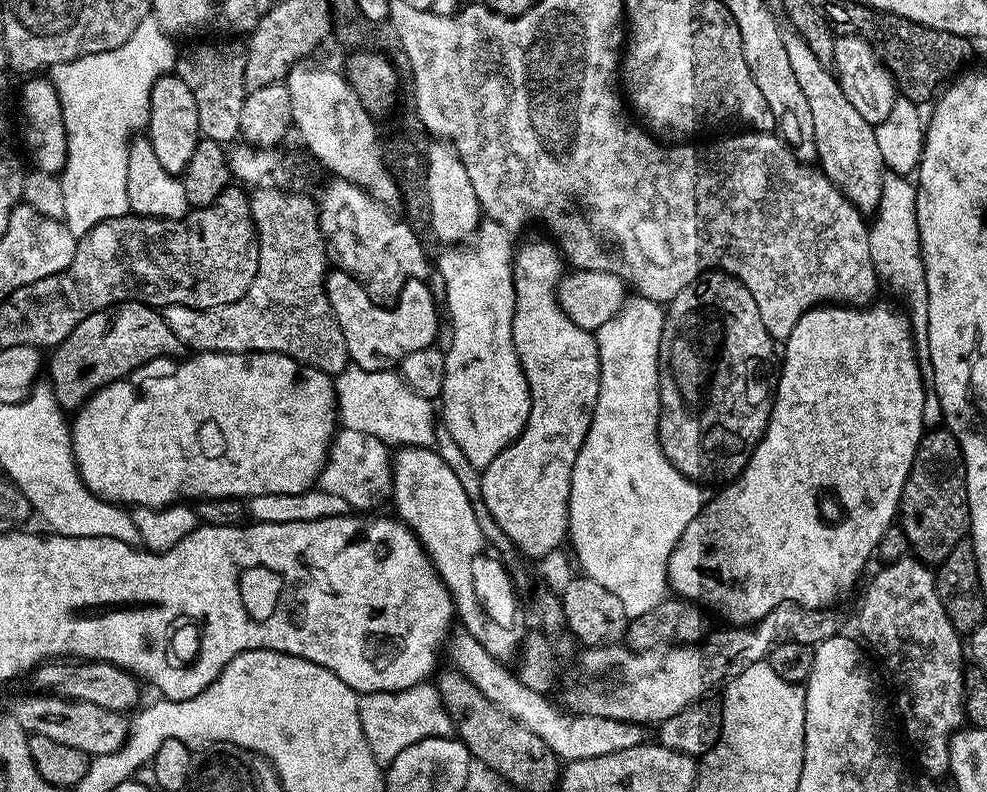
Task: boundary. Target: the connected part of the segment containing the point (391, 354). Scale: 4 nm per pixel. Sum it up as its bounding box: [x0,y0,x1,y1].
[324,271,442,372]

